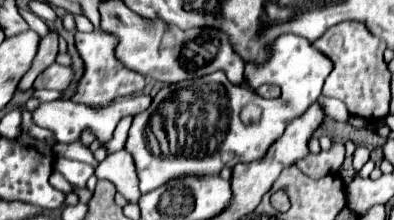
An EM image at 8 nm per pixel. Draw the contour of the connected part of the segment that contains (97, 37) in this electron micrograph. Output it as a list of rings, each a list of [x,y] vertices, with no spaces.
[[[92,31],[92,33],[76,33],[76,49],[82,55],[86,63],[86,73],[78,85],[78,93],[74,95],[74,101],[90,105],[90,107],[102,107],[112,103],[118,97],[140,93],[146,85],[144,77],[140,73],[134,73],[132,69],[126,69],[118,57],[114,57],[114,45],[118,45],[118,37],[110,37],[106,31]]]

